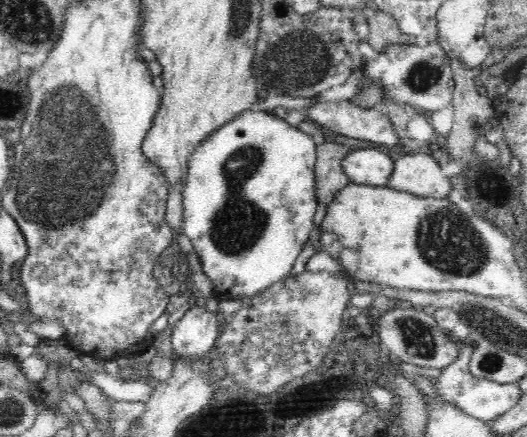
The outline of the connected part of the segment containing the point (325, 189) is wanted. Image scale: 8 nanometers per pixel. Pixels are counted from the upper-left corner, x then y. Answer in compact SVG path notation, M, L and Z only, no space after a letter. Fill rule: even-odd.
M325 143L316 149L314 187L319 205L329 205L335 194L350 181L342 168L342 159L353 149L351 143Z

